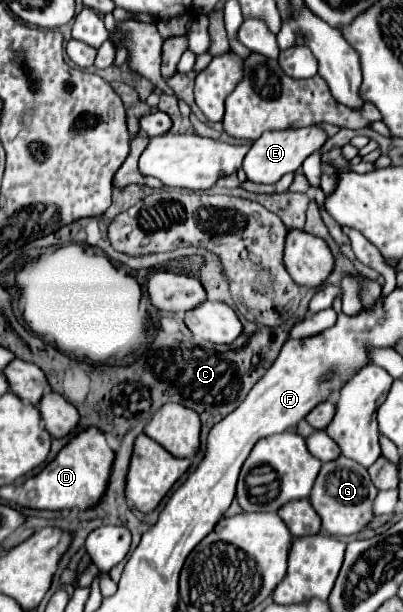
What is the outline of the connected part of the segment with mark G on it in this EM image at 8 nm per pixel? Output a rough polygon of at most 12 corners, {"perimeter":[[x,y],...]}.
{"perimeter":[[340,456],[322,464],[310,502],[330,536],[376,518],[368,470]]}

